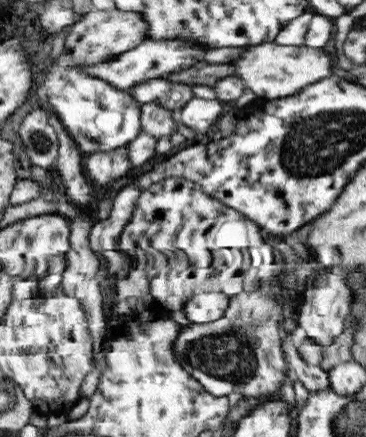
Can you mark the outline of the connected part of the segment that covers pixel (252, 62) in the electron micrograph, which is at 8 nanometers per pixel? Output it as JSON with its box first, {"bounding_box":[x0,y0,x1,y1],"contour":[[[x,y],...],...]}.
{"bounding_box":[230,41,331,101],"contour":[[[275,41],[249,46],[240,59],[230,64],[237,67],[237,75],[246,80],[256,96],[270,101],[297,94],[303,87],[331,74],[331,63],[323,48],[278,45]]]}

